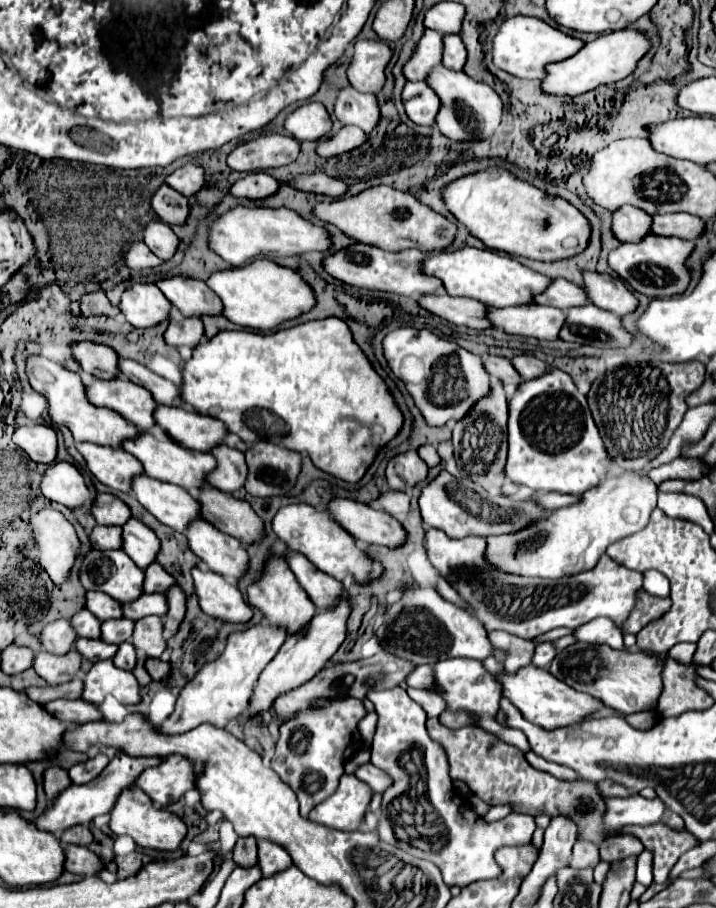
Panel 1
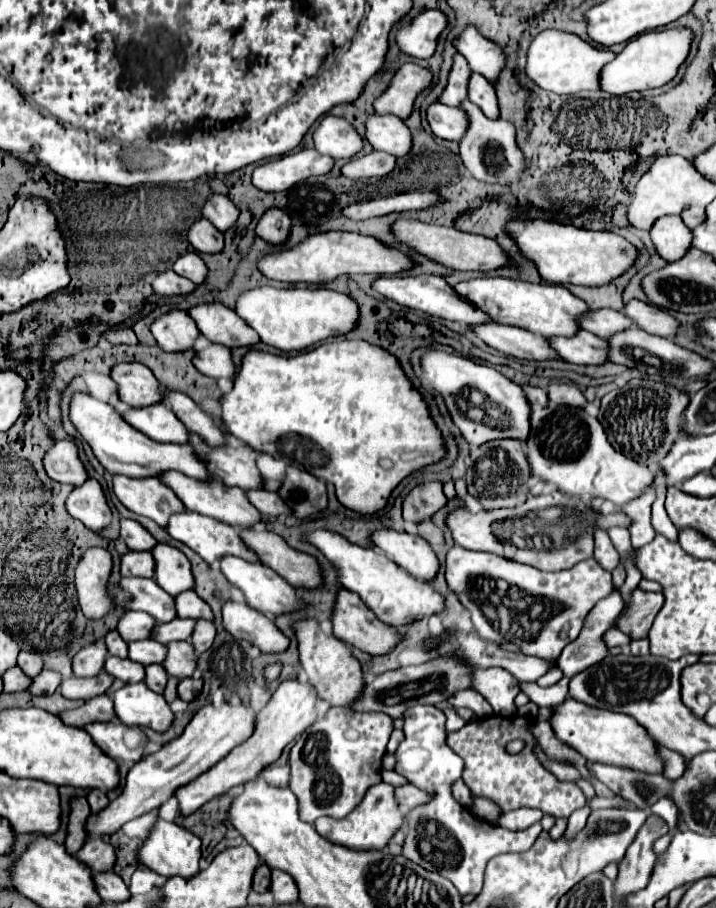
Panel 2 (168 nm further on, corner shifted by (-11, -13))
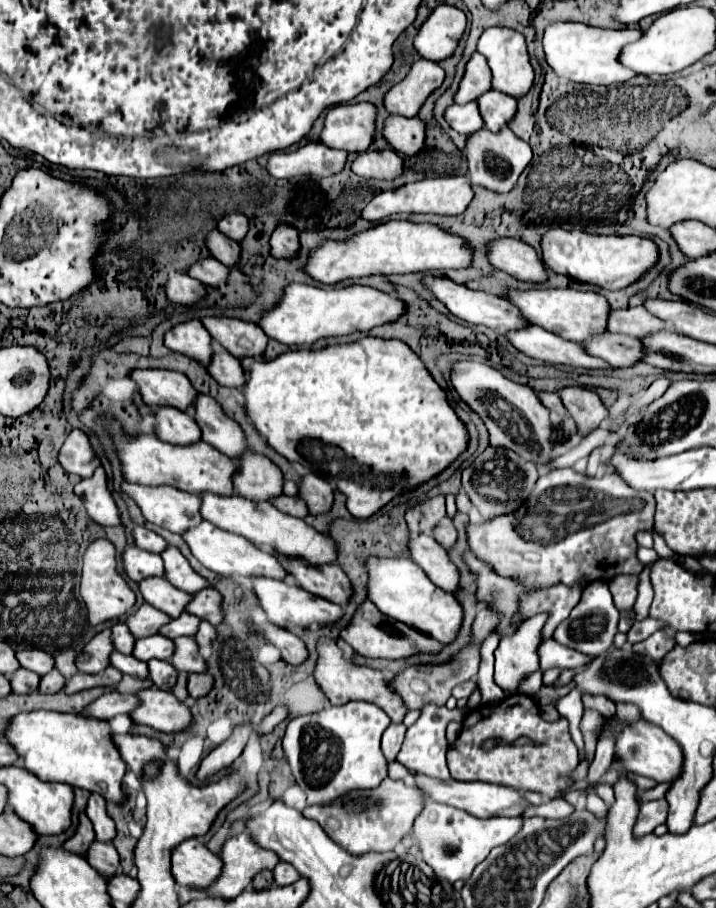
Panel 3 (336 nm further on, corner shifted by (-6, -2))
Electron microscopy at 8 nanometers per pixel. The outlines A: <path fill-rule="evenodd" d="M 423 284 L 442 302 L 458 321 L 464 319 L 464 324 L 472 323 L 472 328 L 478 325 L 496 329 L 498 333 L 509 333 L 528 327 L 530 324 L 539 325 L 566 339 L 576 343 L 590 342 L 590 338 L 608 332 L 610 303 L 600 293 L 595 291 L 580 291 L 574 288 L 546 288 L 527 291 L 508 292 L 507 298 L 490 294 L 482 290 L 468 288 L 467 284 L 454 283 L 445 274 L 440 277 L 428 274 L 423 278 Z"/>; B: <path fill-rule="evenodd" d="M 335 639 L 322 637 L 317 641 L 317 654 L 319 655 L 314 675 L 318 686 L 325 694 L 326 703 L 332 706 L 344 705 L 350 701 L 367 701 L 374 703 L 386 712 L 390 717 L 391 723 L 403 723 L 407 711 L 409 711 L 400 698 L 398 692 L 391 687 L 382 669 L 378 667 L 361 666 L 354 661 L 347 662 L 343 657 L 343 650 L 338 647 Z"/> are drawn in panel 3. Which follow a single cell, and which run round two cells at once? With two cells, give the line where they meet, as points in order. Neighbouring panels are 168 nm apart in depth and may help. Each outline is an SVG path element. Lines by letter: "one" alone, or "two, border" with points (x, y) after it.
A: two, border (506, 298), (510, 299), (519, 308), (521, 314), (530, 323)
B: one

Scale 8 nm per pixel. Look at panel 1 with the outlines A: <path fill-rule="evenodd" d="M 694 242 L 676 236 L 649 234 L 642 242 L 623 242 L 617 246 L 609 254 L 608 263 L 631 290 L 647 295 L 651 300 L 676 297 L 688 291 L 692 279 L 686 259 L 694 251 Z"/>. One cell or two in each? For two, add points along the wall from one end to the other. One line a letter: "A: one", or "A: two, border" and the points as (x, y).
A: one

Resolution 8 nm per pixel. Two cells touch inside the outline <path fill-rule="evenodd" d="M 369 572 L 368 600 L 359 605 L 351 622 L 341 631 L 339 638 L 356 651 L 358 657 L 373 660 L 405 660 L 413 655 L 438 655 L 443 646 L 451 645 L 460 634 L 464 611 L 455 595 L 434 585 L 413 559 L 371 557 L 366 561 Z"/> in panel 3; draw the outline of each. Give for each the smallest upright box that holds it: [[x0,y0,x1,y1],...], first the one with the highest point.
[[366,557,463,646],[339,600,443,660]]

